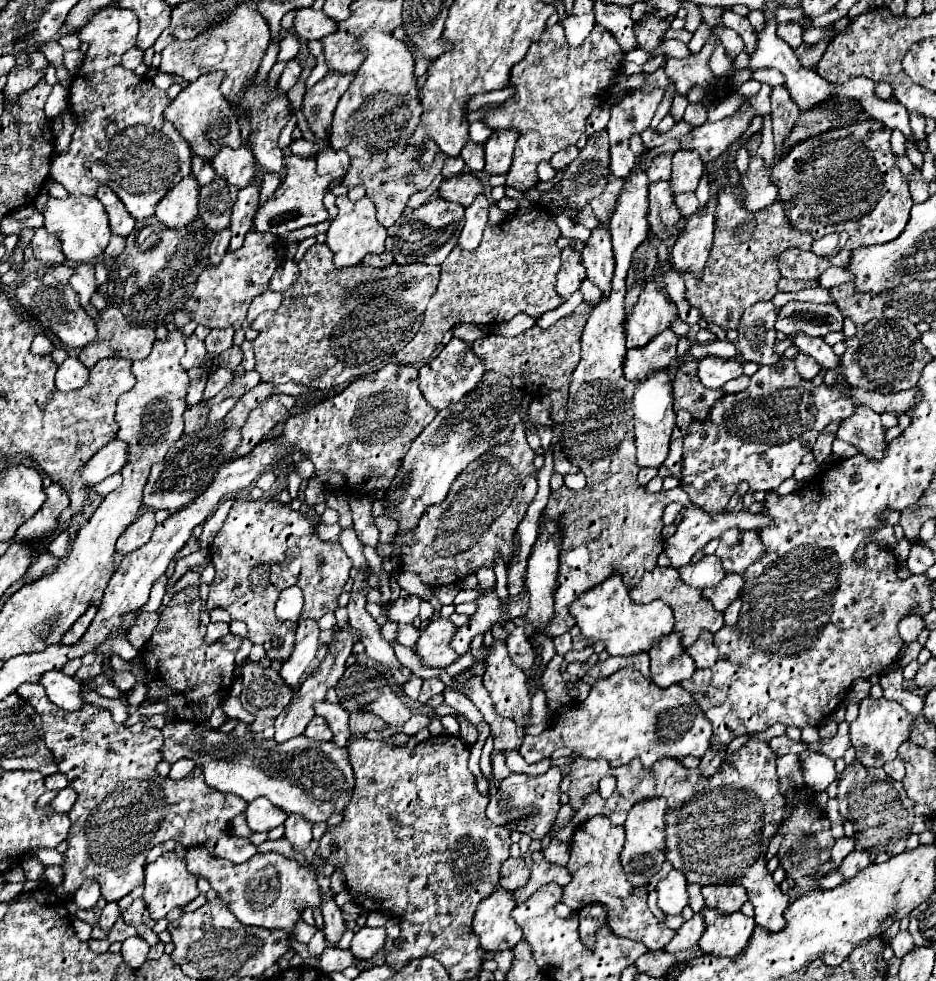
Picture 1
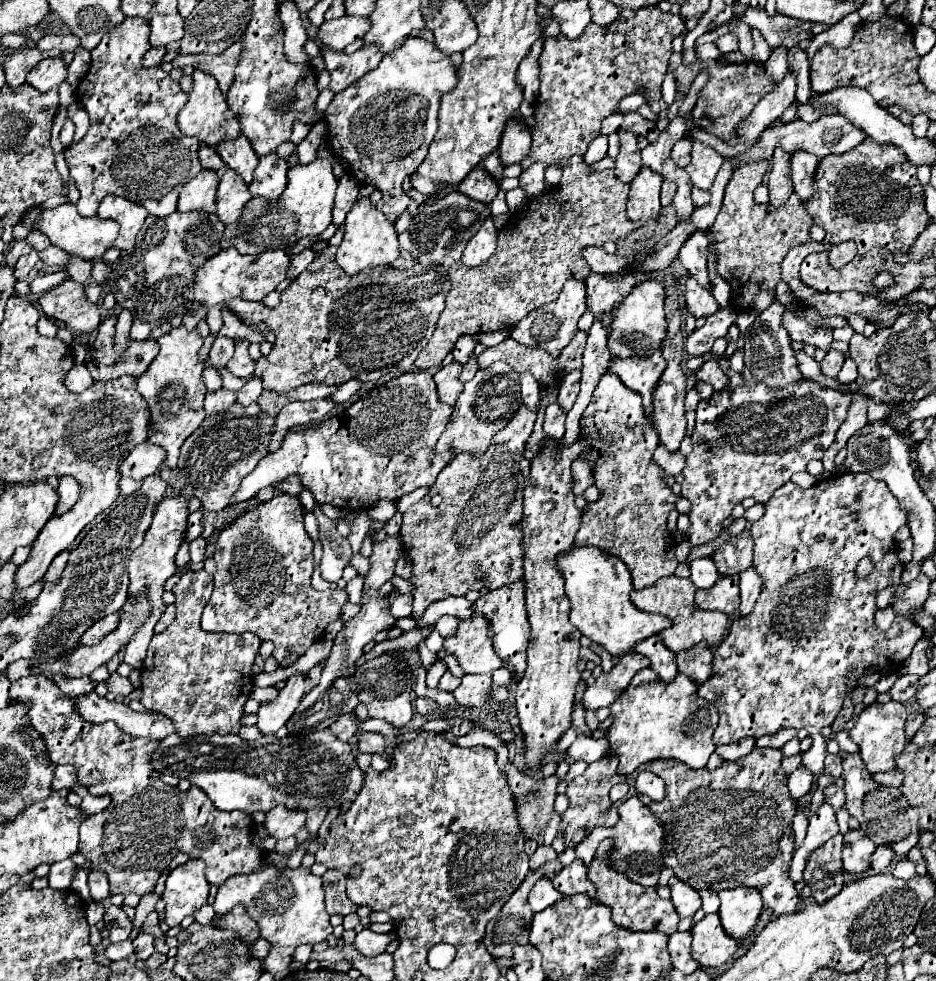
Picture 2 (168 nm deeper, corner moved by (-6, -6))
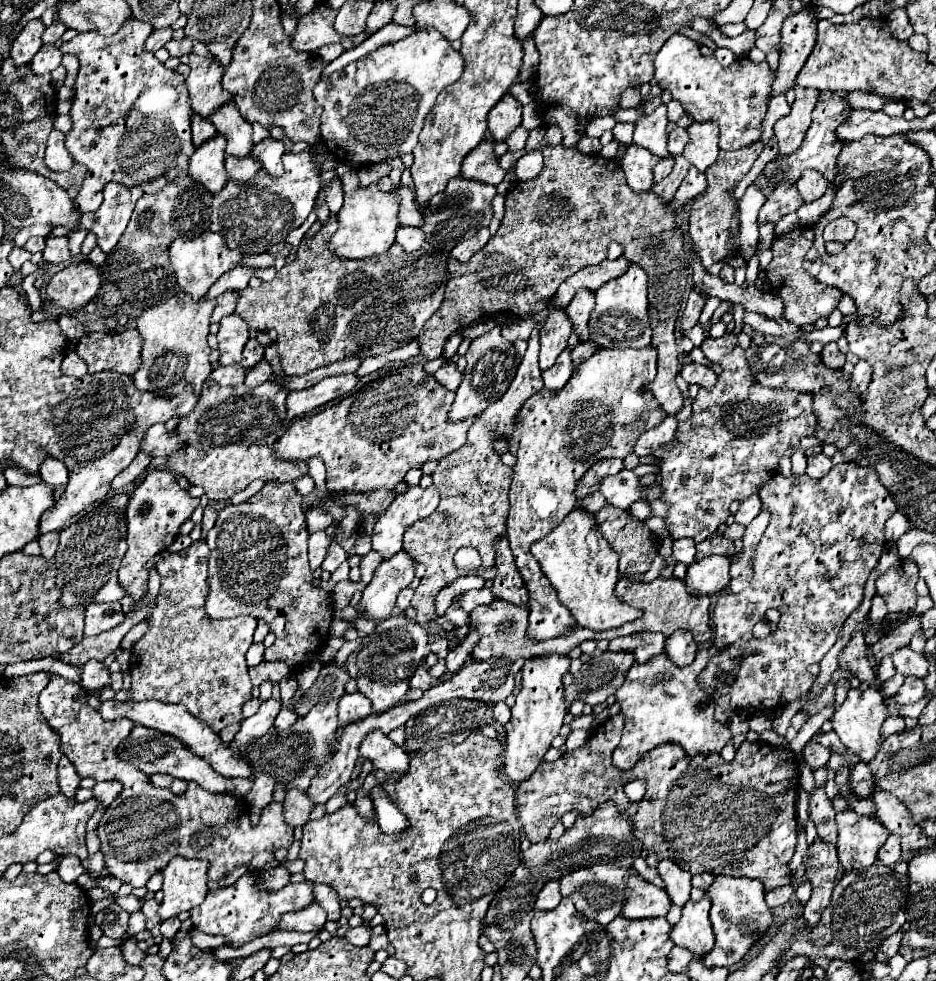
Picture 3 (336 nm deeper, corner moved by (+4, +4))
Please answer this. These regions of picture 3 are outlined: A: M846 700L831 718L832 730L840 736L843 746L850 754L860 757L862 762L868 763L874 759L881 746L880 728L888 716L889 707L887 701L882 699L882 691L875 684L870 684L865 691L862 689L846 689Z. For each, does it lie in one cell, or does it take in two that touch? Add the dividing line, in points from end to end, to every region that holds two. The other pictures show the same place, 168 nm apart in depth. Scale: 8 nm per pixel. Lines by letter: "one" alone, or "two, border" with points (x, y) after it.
A: one

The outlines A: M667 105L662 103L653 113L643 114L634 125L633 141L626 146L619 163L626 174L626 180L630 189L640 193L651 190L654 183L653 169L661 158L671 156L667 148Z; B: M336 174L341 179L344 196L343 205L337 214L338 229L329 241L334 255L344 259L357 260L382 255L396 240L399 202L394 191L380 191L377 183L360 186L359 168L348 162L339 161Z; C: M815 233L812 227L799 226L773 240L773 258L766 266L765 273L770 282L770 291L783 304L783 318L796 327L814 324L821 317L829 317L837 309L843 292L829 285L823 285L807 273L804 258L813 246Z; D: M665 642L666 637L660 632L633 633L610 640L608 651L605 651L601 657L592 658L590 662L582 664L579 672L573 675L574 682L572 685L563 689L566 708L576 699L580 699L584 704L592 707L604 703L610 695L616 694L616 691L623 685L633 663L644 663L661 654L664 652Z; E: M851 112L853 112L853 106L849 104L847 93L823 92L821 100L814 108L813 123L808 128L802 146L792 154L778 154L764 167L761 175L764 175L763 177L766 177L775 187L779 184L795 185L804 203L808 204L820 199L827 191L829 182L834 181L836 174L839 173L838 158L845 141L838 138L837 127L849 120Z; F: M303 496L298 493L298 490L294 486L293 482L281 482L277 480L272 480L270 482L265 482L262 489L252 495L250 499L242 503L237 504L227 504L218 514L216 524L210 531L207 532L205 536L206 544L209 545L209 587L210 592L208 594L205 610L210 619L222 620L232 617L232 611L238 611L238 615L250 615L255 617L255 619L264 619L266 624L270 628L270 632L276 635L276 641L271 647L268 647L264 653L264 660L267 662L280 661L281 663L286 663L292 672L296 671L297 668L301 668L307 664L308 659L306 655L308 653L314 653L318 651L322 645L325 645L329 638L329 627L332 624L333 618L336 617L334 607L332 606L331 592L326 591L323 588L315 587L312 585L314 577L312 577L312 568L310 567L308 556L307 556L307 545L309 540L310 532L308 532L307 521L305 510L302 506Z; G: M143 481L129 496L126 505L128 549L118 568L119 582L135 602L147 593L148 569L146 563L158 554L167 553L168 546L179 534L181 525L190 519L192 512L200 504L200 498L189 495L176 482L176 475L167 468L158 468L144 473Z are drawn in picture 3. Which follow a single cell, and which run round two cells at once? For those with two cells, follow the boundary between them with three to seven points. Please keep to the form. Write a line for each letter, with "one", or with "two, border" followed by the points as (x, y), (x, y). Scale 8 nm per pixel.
A: two, border (633, 143), (648, 148), (660, 158)
B: one
C: one
D: two, border (608, 651), (629, 652), (635, 661)
E: two, border (829, 181), (817, 170), (809, 168), (795, 184)
F: one
G: one

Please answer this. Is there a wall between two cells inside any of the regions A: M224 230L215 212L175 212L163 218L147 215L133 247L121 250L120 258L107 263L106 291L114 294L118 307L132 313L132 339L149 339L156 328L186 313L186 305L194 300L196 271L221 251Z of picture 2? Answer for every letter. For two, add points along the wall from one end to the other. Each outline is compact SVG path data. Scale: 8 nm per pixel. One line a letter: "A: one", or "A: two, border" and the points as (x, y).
A: one

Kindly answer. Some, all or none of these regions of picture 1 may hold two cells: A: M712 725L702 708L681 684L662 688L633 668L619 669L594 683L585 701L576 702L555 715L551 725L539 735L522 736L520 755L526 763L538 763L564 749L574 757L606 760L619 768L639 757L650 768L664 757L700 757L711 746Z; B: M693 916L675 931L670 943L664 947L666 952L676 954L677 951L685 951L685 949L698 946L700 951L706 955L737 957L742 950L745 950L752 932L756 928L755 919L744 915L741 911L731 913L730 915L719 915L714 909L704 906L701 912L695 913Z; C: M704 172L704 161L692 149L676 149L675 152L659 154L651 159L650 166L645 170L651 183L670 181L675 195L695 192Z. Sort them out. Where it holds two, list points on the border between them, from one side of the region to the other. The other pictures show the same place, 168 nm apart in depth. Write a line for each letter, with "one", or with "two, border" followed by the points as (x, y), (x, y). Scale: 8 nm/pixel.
A: one
B: two, border (701, 912), (704, 927), (703, 933), (697, 940), (697, 945)
C: two, border (674, 152), (670, 162), (670, 180)

